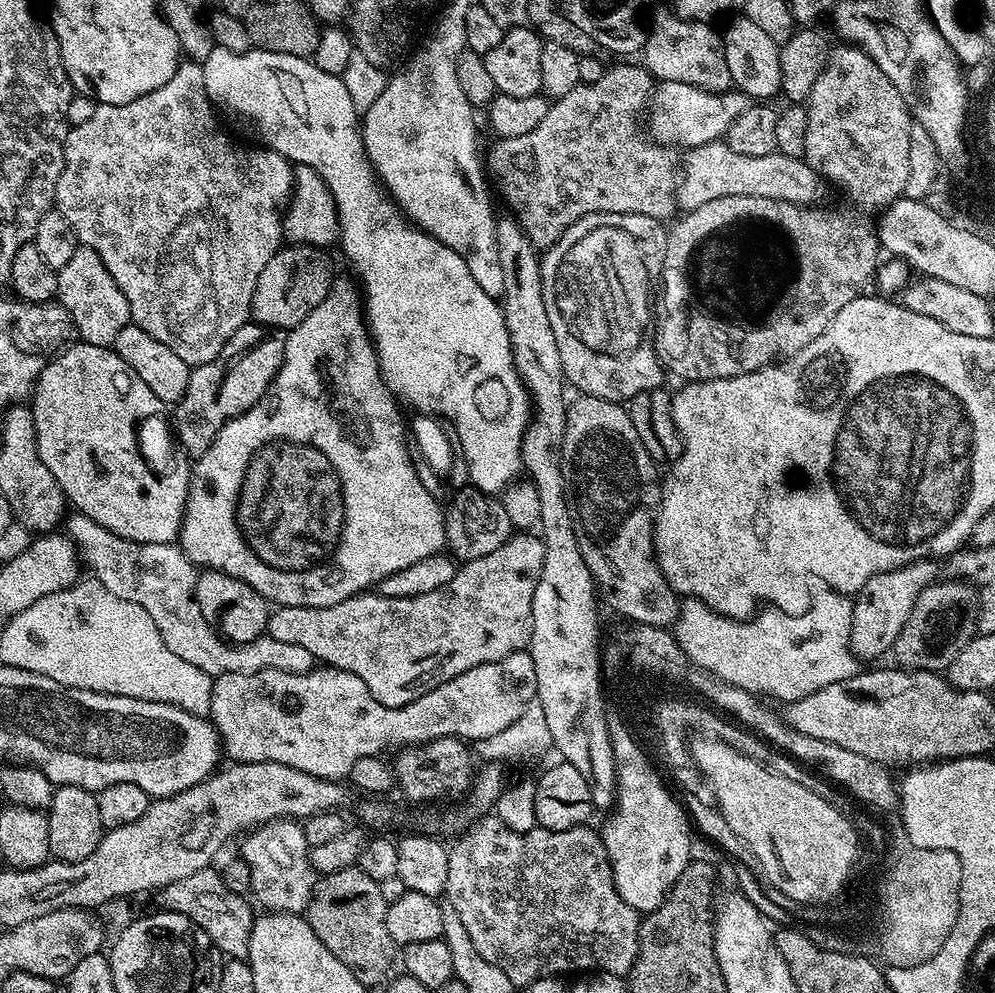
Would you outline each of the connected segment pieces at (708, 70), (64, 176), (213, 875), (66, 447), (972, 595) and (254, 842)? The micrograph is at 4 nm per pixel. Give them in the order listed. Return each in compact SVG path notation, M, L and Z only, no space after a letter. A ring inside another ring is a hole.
M671 11L660 12L656 16L656 21L653 22L652 28L650 24L650 31L644 37L644 47L642 49L642 59L643 67L647 68L648 73L653 76L657 81L663 82L669 80L670 82L686 82L690 86L698 86L702 90L707 92L727 92L733 87L732 79L730 78L730 66L726 66L726 50L724 49L724 41L722 39L721 33L719 31L715 32L712 29L713 25L711 23L702 20L686 20L678 15L673 14Z
M196 62L181 63L180 67L176 69L176 73L170 78L170 82L158 86L158 90L150 90L150 94L142 94L142 98L134 98L134 102L126 102L125 104L97 103L94 114L91 115L86 122L73 124L69 127L68 137L64 143L64 169L58 178L56 198L54 201L55 207L66 218L66 222L70 222L70 226L74 230L77 241L79 241L83 247L94 250L98 254L98 258L102 258L102 262L106 266L108 273L114 278L114 282L122 290L122 294L126 294L126 302L132 311L131 323L136 324L142 330L146 330L146 334L150 334L150 338L158 338L158 342L164 342L166 346L170 346L170 350L174 350L174 354L178 354L178 358L182 358L182 362L186 362L190 366L205 364L214 358L218 358L222 346L226 346L228 339L230 339L242 325L249 323L250 313L252 311L252 299L254 298L254 286L258 286L258 274L262 274L262 269L265 268L266 262L270 262L270 258L280 249L282 241L285 239L282 209L285 207L286 201L292 195L292 173L294 168L290 161L282 154L271 151L264 146L256 146L260 148L248 149L243 148L240 144L235 144L235 142L220 129L220 124L216 121L215 115L217 116L217 113L214 111L213 101L209 100L206 94L204 69Z
M209 866L202 870L194 870L187 878L178 878L178 882L170 882L165 888L159 889L159 907L166 912L177 912L190 922L197 924L210 938L213 948L225 957L242 960L248 955L250 930L254 919L254 911L244 901L245 897L232 892L224 885L223 875Z
M83 342L73 343L71 346L65 347L55 358L49 359L44 365L42 374L36 379L35 389L30 397L30 407L32 409L32 417L34 418L34 426L36 427L36 441L38 442L38 454L42 458L42 462L46 462L46 470L50 470L50 474L54 474L54 478L58 482L58 486L64 491L65 501L69 505L72 504L77 513L82 516L88 516L94 522L98 522L98 526L102 526L106 530L110 530L114 534L118 534L127 540L134 542L154 542L155 544L173 543L180 535L180 524L184 520L184 507L188 498L182 498L182 492L178 490L168 490L168 486L158 482L158 468L150 462L150 458L144 454L142 450L142 442L140 435L142 429L146 427L146 422L150 420L152 414L156 412L166 412L166 405L153 394L150 386L146 386L146 382L142 382L142 378L138 378L130 370L130 366L126 366L126 362L122 362L122 358L118 358L118 354L112 351L111 347L103 348L102 346L94 346Z
M944 578L933 582L918 594L902 634L893 642L890 652L896 655L895 663L905 670L918 672L943 673L954 662L976 631L976 597L977 589L973 585L955 578Z
M285 818L268 821L253 829L242 844L240 858L250 870L252 894L271 912L303 913L312 900L316 873L310 864L309 846L303 825Z

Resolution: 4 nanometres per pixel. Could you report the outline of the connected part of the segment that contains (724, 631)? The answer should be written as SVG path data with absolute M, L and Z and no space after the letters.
M824 590L797 616L764 610L746 620L731 620L711 610L691 612L681 607L674 625L678 646L692 664L705 668L742 690L791 702L861 671L861 661L848 646L852 600L843 592Z

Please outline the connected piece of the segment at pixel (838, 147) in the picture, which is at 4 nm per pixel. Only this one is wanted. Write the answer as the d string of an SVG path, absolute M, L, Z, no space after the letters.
M833 47L829 51L828 65L822 74L818 74L818 82L814 82L814 90L810 90L806 101L808 121L803 159L827 183L829 180L834 187L841 188L854 203L864 208L883 210L904 196L910 174L910 140L914 120L908 102L871 58L858 47L840 47L844 48Z

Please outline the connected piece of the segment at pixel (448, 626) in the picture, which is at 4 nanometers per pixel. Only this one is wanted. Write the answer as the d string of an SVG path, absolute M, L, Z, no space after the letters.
M513 534L493 553L461 563L454 578L450 578L446 586L430 590L430 594L410 598L357 594L325 608L276 606L268 614L267 635L278 638L278 642L303 646L310 650L313 661L321 665L341 668L362 678L362 682L366 682L366 690L370 690L382 706L401 708L474 666L498 662L498 658L506 658L506 654L527 649L532 637L534 590L542 574L543 561L544 541L539 535Z

